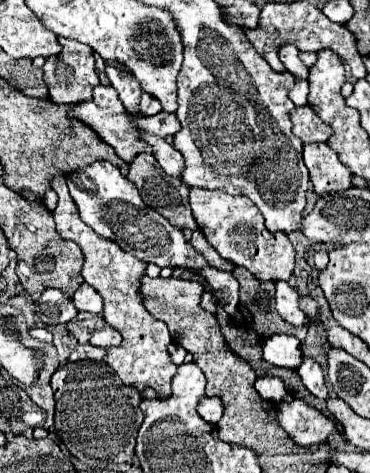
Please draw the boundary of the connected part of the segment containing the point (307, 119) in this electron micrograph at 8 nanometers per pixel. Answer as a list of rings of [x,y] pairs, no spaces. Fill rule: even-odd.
[[[294,107],[290,113],[290,121],[294,125],[292,133],[304,143],[328,141],[334,133],[310,107]]]

